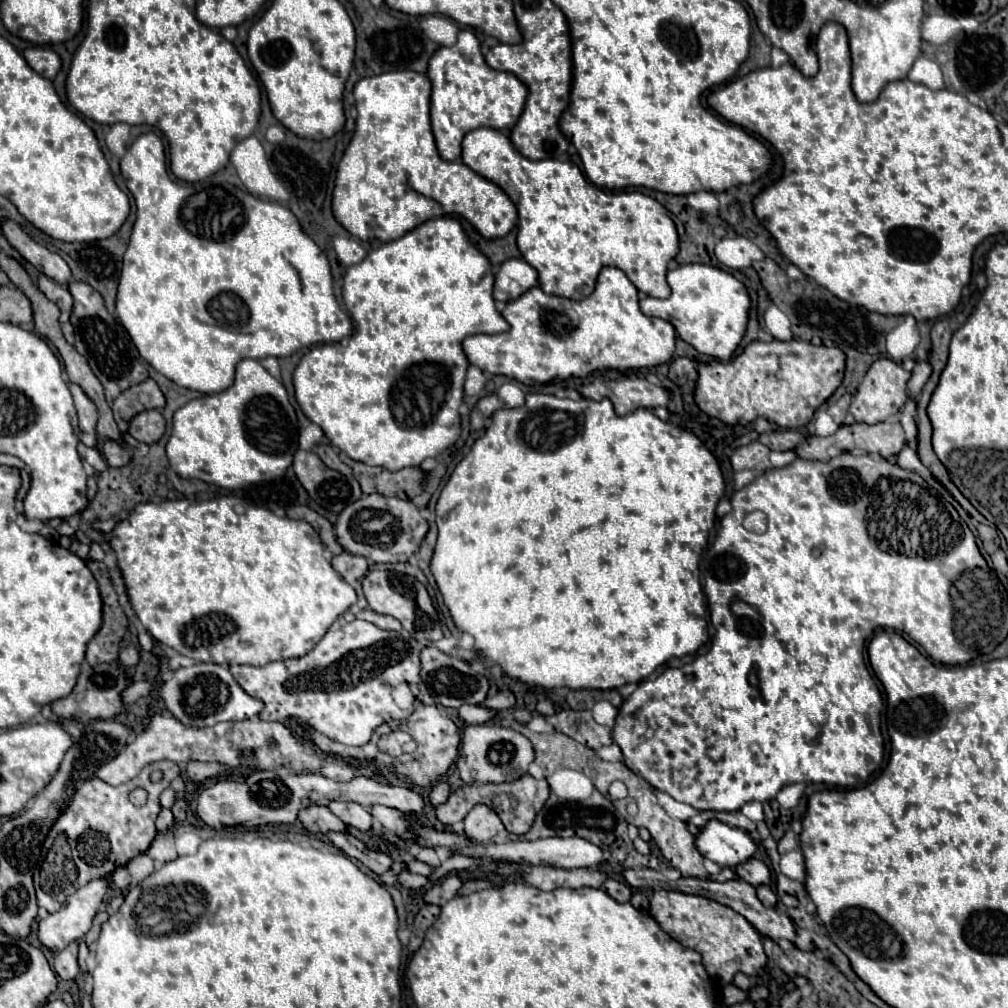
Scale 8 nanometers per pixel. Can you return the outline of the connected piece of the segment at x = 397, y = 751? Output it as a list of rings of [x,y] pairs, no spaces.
[[[401,729],[391,731],[391,733],[387,733],[387,735],[383,735],[379,739],[379,749],[389,753],[389,755],[393,755],[393,757],[399,757],[403,753],[413,753],[415,747],[417,747],[415,739],[409,733],[401,731]]]

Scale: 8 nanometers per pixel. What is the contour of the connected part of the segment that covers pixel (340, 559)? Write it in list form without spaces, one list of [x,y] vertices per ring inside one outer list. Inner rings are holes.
[[[353,553],[335,555],[331,559],[331,563],[345,577],[345,581],[349,581],[349,583],[355,583],[357,577],[365,577],[365,573],[369,571],[369,561],[361,555],[353,555]]]

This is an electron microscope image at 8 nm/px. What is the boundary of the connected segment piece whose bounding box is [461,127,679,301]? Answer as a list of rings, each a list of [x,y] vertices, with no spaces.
[[[479,127],[465,135],[461,157],[463,163],[469,165],[473,171],[477,171],[485,179],[505,189],[511,201],[517,205],[519,211],[517,247],[523,259],[537,269],[539,287],[547,295],[581,301],[593,293],[599,271],[605,265],[611,265],[625,271],[625,275],[633,281],[633,285],[639,291],[659,299],[669,297],[671,289],[667,285],[665,275],[667,275],[667,263],[679,252],[679,235],[667,209],[661,203],[657,203],[653,197],[635,191],[615,191],[615,193],[605,191],[589,183],[583,177],[581,169],[570,160],[529,161],[513,147],[507,135],[489,127]]]

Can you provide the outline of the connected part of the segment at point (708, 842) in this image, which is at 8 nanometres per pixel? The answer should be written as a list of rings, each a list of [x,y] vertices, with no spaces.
[[[711,819],[697,835],[697,849],[705,859],[735,869],[755,855],[757,845],[747,831]]]

